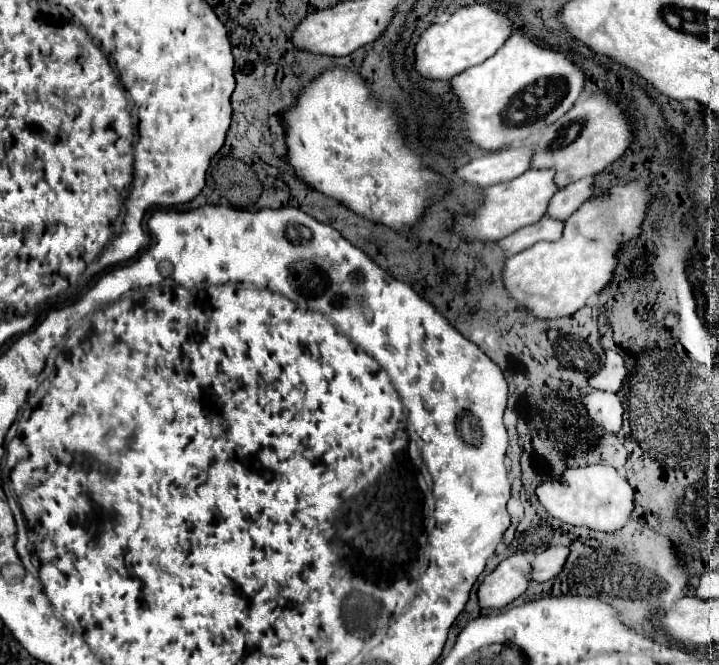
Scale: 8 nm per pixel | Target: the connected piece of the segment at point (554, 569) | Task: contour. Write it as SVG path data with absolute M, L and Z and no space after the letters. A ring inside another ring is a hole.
M563 545L545 549L543 553L535 555L535 559L531 561L531 571L529 571L527 579L531 583L543 583L547 579L553 579L561 571L567 555L569 555L569 549Z

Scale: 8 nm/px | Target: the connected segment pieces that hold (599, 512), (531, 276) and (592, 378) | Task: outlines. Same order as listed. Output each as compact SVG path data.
M607 465L571 467L561 477L539 483L535 495L551 517L595 531L621 529L633 511L633 489L629 487L625 477L621 477L613 467Z
M645 183L617 185L603 199L583 203L563 227L561 239L553 243L537 243L515 257L507 259L501 271L501 283L509 299L535 319L567 317L595 297L609 281L617 263L617 249L621 243L635 239L641 231L645 209L651 193Z
M605 351L605 357L601 357L601 367L587 377L589 391L619 391L627 379L629 367L625 365L623 357L615 351Z

